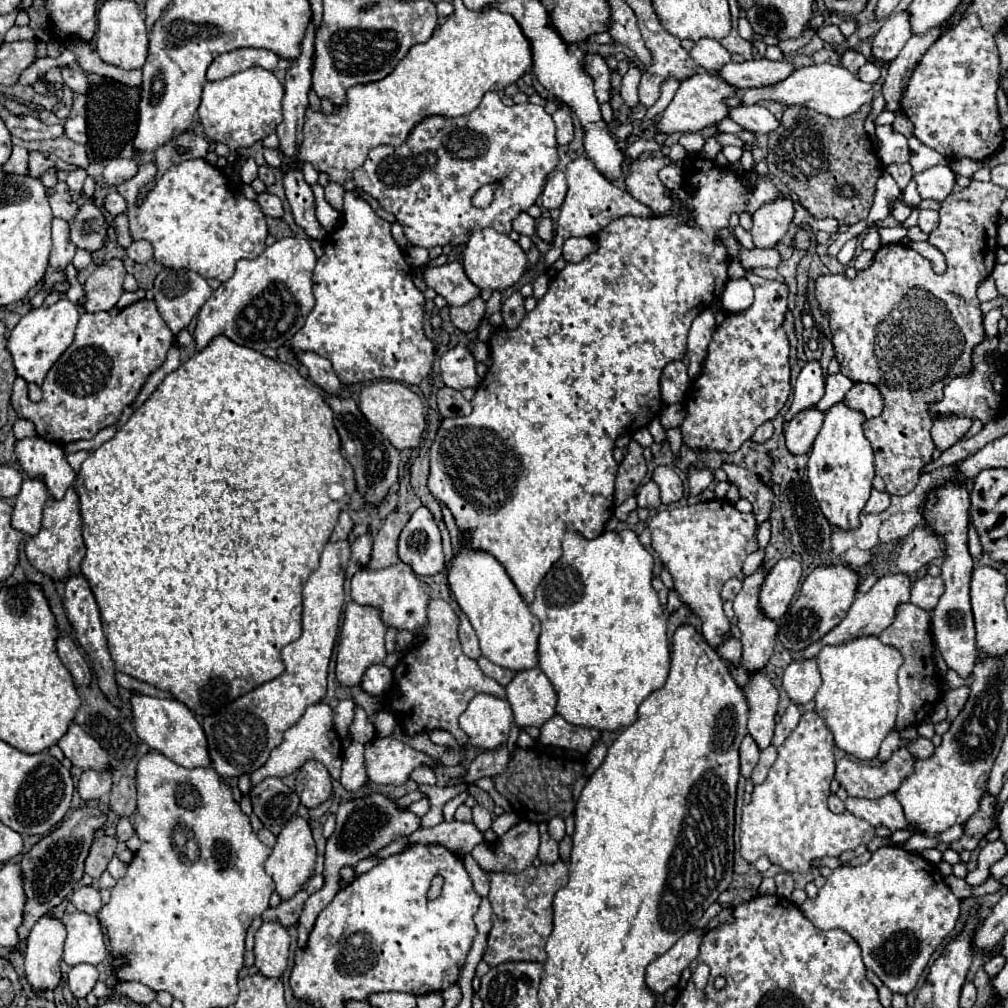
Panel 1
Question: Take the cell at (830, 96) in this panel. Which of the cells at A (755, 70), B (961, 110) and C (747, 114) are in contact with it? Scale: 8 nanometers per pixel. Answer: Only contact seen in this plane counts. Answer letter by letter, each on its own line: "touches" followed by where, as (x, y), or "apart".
A: touches (769, 85)
B: apart
C: touches (745, 104)

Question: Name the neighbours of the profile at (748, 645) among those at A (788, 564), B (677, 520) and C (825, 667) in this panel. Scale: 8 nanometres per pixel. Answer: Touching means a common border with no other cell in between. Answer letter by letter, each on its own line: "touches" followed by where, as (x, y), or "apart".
A: touches (757, 602)
B: touches (740, 655)
C: apart

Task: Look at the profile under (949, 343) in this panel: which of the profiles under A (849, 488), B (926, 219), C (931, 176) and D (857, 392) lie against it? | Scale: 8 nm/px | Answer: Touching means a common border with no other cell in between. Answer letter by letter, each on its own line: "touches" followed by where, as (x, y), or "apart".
A: touches (871, 446)
B: touches (937, 224)
C: touches (948, 195)
D: touches (881, 395)

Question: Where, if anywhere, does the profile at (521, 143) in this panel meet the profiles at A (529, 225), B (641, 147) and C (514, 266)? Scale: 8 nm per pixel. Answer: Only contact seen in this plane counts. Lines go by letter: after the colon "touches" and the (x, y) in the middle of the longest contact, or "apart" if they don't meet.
A: touches (516, 217)
B: apart
C: touches (482, 229)

